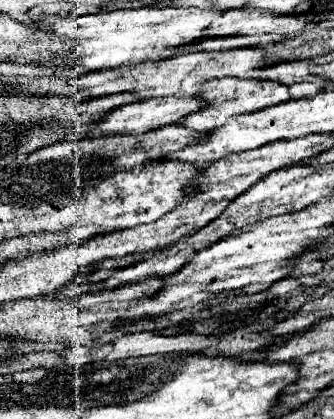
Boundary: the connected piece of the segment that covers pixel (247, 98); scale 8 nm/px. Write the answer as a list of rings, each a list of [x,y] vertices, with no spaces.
[[[222,78],[222,80],[214,80],[214,82],[206,82],[204,84],[204,92],[200,94],[208,106],[186,116],[182,120],[182,126],[192,128],[192,130],[200,130],[200,132],[212,132],[216,126],[222,126],[228,118],[236,116],[236,114],[250,114],[256,110],[264,110],[268,106],[276,106],[280,102],[288,102],[290,100],[290,92],[284,84],[280,82],[268,82],[268,80],[240,80],[240,78]]]

